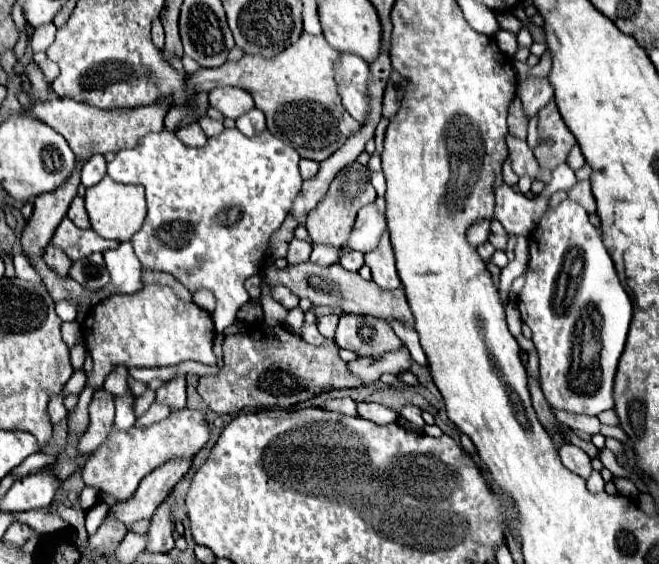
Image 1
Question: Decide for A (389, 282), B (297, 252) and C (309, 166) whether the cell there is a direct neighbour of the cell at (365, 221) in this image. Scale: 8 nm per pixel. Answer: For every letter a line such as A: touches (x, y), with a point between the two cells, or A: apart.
A: touches (378, 242)
B: apart
C: apart

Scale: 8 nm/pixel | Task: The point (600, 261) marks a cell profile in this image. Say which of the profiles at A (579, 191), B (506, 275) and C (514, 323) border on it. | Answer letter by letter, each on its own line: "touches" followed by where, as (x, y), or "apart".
A: touches (579, 204)
B: touches (529, 257)
C: touches (519, 311)

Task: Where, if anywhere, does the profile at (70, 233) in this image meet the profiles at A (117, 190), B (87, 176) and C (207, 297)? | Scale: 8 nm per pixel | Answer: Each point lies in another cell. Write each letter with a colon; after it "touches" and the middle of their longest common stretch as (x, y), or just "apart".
A: touches (102, 236)
B: apart
C: apart

